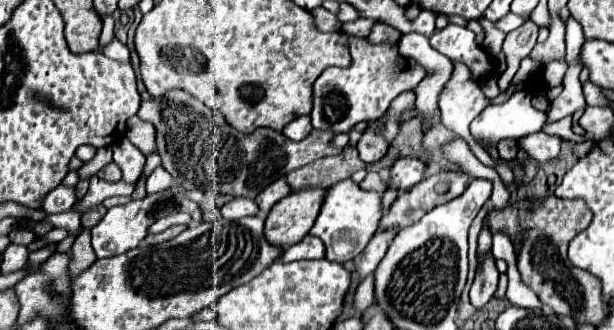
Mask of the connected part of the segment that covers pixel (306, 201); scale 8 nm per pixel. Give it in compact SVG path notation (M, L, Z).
M312 187L298 193L290 193L282 201L278 201L264 223L266 241L280 249L302 241L302 237L308 235L310 227L318 217L322 197L324 189Z

